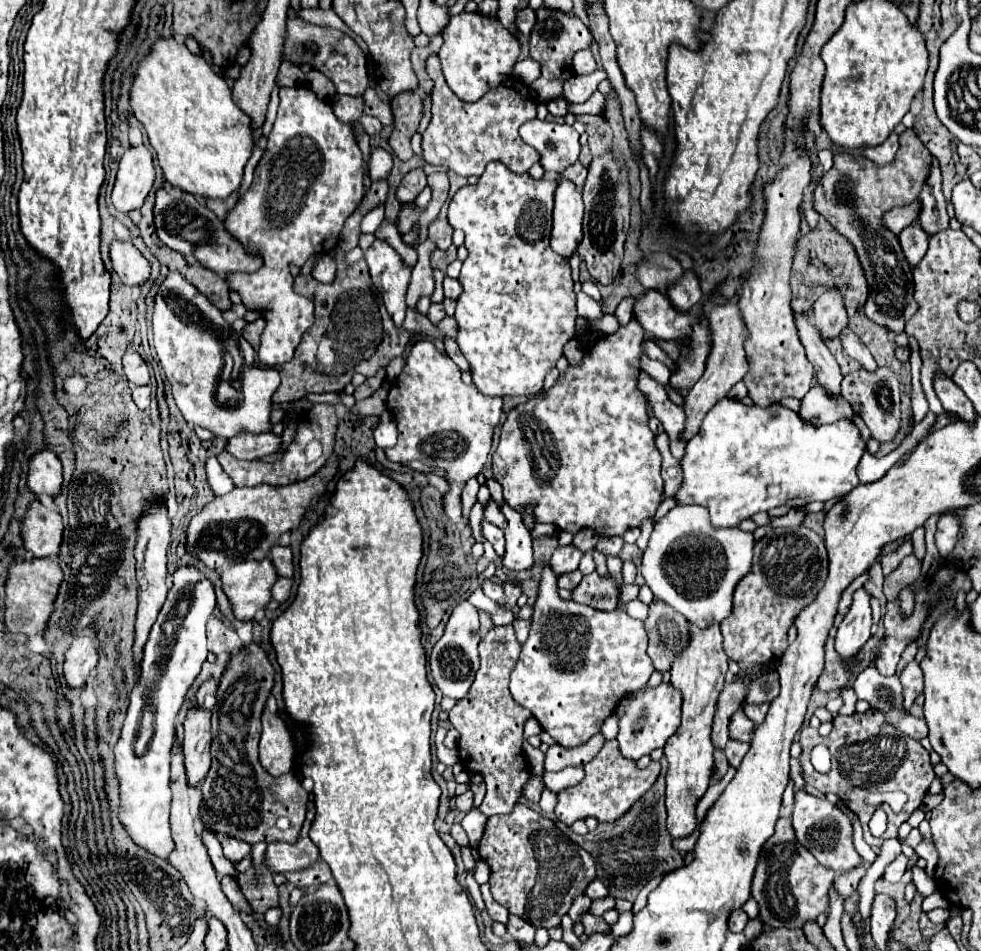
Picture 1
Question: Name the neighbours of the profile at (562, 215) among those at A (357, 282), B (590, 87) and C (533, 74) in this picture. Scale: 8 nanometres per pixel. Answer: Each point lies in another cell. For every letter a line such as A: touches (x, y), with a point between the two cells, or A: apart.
A: apart
B: apart
C: apart

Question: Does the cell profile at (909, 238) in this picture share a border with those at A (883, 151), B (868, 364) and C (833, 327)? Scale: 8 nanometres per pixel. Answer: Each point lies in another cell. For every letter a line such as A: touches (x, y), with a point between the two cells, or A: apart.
A: apart
B: apart
C: apart

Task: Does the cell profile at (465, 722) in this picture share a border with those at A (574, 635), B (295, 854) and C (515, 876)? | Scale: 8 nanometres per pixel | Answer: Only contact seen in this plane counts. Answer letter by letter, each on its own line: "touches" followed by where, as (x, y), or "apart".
A: touches (509, 688)
B: apart
C: touches (504, 813)

